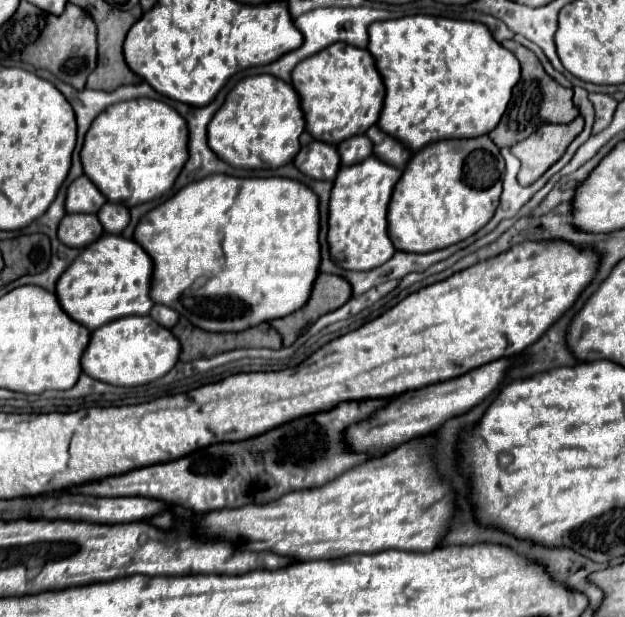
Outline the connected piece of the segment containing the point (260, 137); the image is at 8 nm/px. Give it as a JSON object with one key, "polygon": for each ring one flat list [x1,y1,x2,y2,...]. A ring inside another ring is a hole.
{"polygon":[[251,75,241,79,227,95,221,109,207,125,209,147,233,167,277,169,299,153,299,135,305,131,301,101,291,83,275,75]]}

